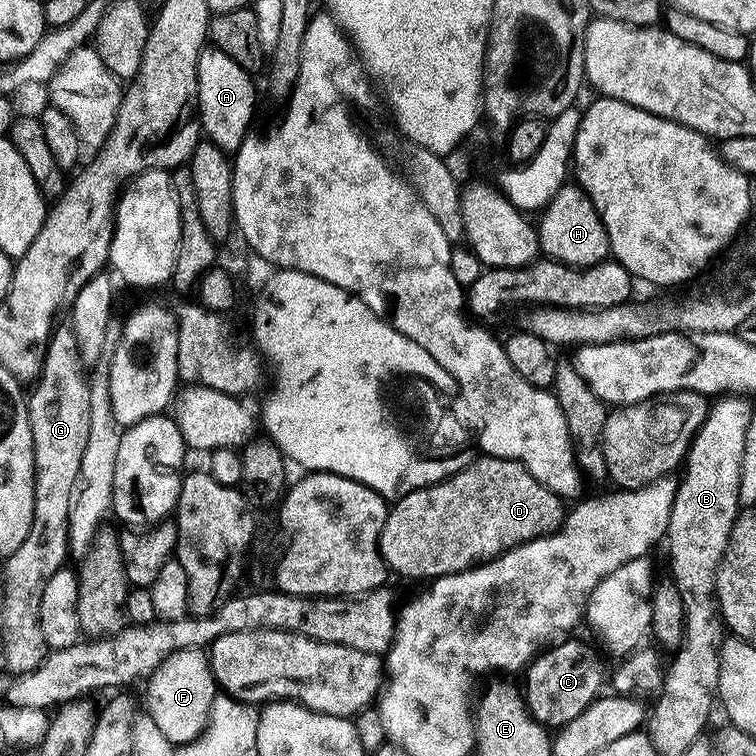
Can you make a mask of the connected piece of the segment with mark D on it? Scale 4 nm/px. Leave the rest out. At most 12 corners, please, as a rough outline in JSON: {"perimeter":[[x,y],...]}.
{"perimeter":[[473,459],[391,505],[408,580],[489,564],[564,527],[516,460]]}

